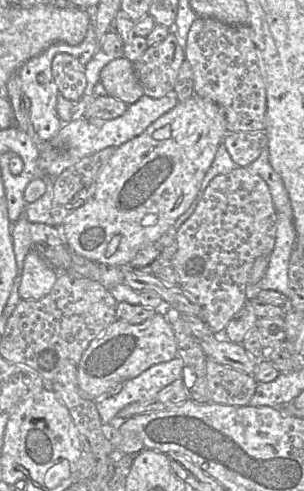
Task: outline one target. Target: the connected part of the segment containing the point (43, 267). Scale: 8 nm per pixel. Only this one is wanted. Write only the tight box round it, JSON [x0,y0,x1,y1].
[19,249,57,300]

